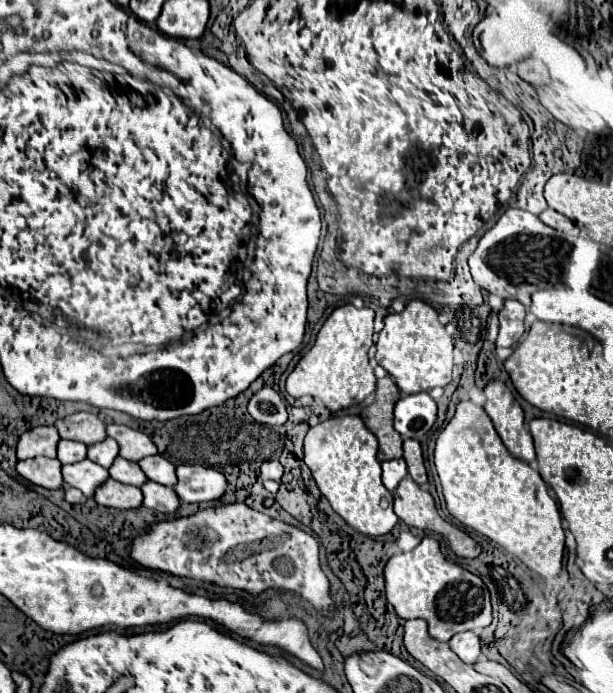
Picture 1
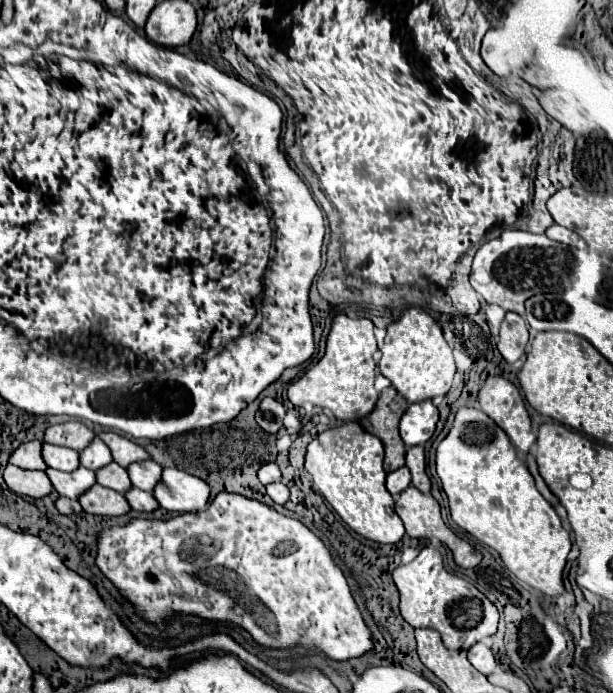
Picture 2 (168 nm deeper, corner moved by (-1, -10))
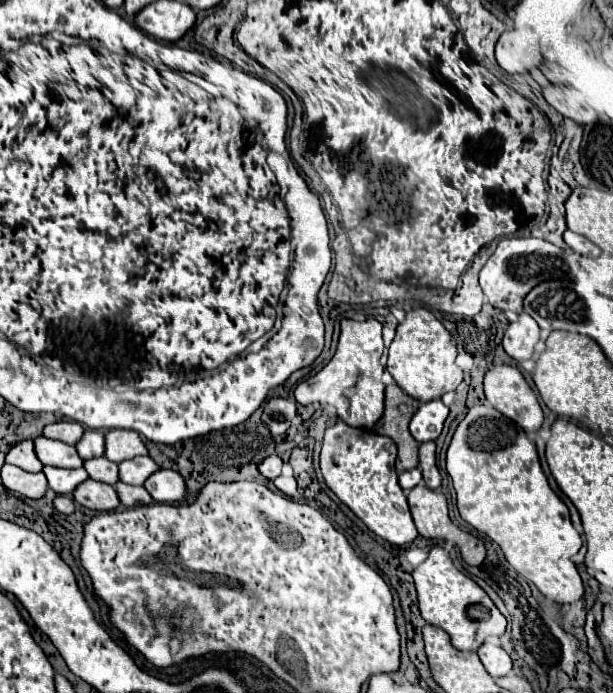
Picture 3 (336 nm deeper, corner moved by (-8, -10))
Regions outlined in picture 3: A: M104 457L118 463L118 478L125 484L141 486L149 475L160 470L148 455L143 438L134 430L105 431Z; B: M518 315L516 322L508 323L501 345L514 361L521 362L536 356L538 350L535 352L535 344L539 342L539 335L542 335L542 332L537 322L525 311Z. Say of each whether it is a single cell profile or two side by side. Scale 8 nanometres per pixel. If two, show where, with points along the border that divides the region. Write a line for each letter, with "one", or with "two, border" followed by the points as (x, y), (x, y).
A: two, border (147, 455), (140, 454), (117, 462)
B: one

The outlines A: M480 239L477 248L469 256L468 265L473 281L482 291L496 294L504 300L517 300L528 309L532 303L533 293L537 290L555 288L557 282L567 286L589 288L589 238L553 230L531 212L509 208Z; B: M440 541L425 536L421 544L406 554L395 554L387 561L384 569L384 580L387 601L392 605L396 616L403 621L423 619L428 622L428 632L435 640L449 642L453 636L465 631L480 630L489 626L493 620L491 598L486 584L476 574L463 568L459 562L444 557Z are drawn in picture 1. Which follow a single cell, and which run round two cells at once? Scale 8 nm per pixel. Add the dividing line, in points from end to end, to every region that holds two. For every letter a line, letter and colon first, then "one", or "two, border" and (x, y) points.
A: one
B: one

